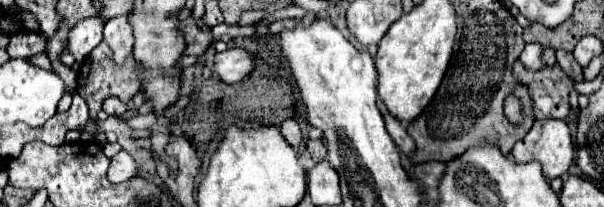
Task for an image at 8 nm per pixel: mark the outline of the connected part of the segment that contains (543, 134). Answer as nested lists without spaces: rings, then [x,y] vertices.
[[[561,119],[535,121],[523,141],[513,147],[511,155],[517,163],[539,161],[545,179],[561,177],[575,157],[567,123]]]

